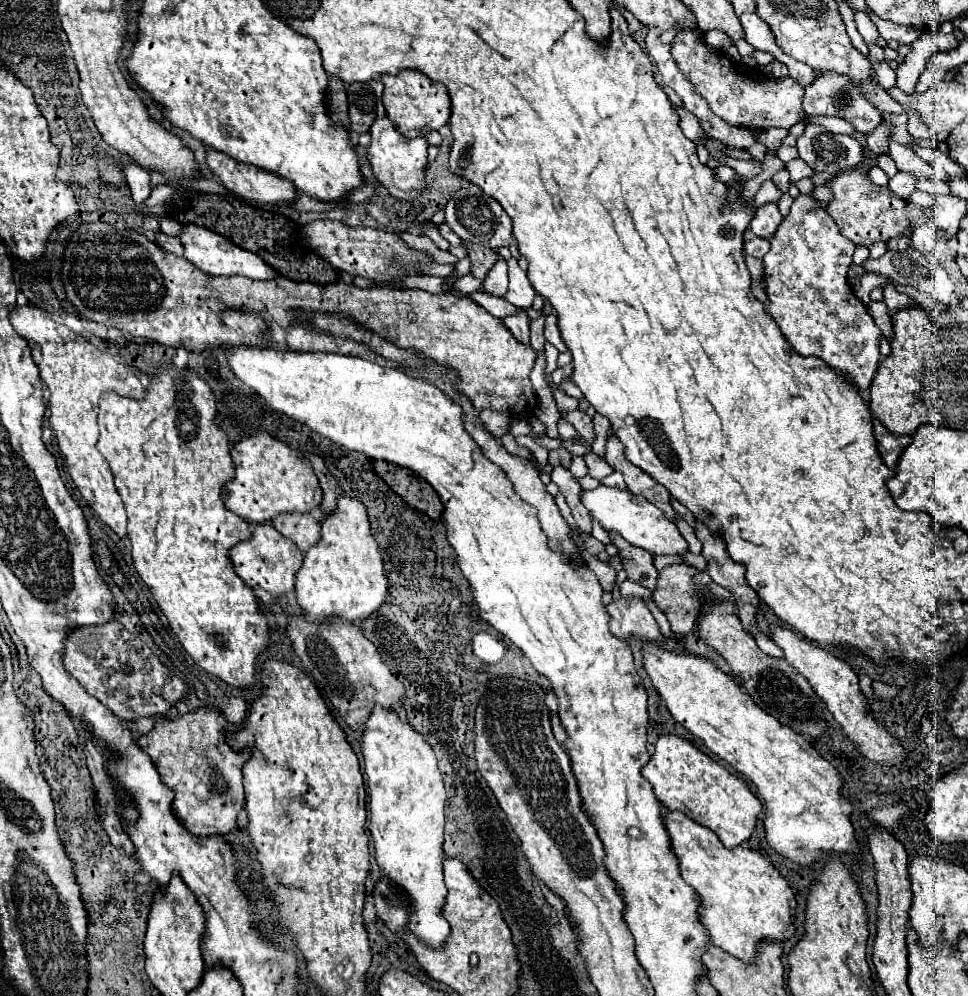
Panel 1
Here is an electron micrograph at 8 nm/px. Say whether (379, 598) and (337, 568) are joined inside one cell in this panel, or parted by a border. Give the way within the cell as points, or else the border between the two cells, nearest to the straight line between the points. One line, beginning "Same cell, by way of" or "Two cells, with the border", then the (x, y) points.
Same cell, by way of (375, 596)

